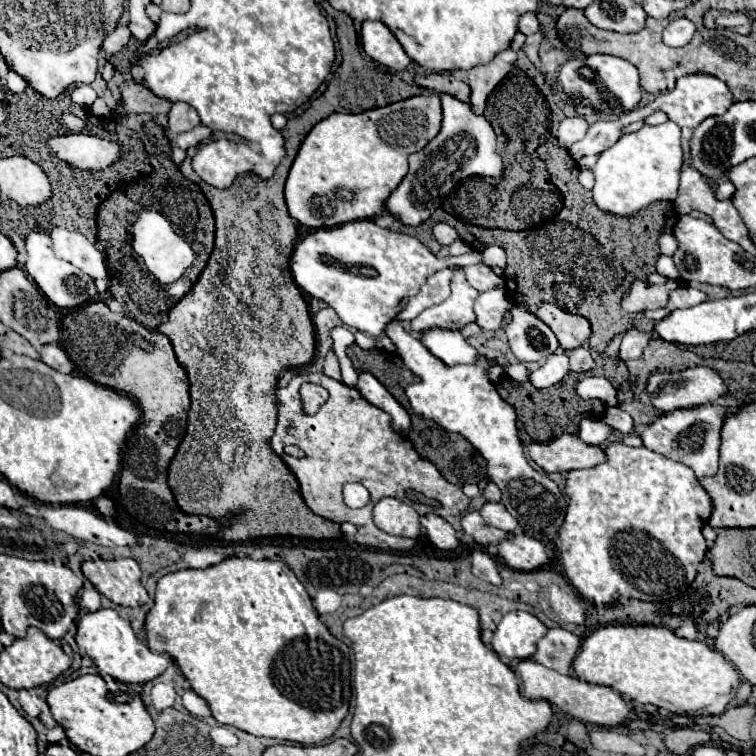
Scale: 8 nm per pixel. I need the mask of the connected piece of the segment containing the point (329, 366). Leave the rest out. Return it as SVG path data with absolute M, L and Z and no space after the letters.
M334 352L326 354L326 360L324 360L324 368L322 368L322 372L324 372L326 376L330 376L330 378L334 378L334 380L340 380L340 382L342 382L340 366L338 366L338 360L336 360Z

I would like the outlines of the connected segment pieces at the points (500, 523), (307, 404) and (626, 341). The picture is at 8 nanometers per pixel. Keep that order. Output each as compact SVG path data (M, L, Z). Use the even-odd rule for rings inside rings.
M484 504L482 510L480 510L482 518L486 524L490 526L496 526L500 530L506 530L506 532L514 532L518 528L518 522L512 518L512 514L502 506L502 504Z
M302 384L300 386L300 396L302 396L302 406L306 414L314 414L320 404L324 404L324 400L328 398L328 392L316 384Z
M628 330L628 332L622 336L618 360L626 362L626 360L630 360L630 358L640 358L642 348L648 344L648 340L650 340L650 334L644 334L644 332L638 332L638 330Z

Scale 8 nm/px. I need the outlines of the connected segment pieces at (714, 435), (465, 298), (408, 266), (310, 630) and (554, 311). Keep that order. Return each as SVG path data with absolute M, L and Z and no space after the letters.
M698 406L698 408L684 408L662 414L656 422L652 422L644 432L642 440L644 446L664 454L666 458L678 460L692 468L698 478L714 476L718 472L718 456L720 456L720 432L724 426L724 416L736 414L738 406Z
M454 268L454 276L452 276L450 286L452 286L452 294L448 300L424 310L422 314L418 314L410 322L412 332L422 334L432 328L460 330L466 324L476 320L472 306L476 302L478 292L472 286L468 286L468 280L464 276L464 268Z
M372 220L318 228L294 246L290 258L290 270L298 288L334 308L346 326L376 336L376 346L382 350L394 350L394 344L388 344L384 328L398 318L408 298L416 296L428 276L440 268L473 264L482 264L480 251L471 249L460 256L436 258L416 236L380 228Z
M230 556L230 558L222 560L220 564L214 564L214 566L204 568L204 570L178 570L178 572L166 574L158 580L154 606L146 616L144 628L146 628L148 648L152 648L154 652L166 652L174 658L174 662L180 666L182 674L190 682L190 688L208 702L212 716L220 724L234 726L234 728L244 730L252 736L290 740L290 742L298 742L298 744L318 744L318 742L330 738L338 730L340 722L344 720L344 716L348 712L348 706L342 700L342 680L340 680L342 652L338 650L338 640L322 624L322 620L318 618L318 614L312 606L308 592L304 590L300 580L294 576L294 572L284 562L254 560L254 558L248 558L248 556L246 558Z
M542 304L534 314L552 328L562 350L574 350L578 346L584 346L592 334L590 322L584 316L570 314L554 304Z

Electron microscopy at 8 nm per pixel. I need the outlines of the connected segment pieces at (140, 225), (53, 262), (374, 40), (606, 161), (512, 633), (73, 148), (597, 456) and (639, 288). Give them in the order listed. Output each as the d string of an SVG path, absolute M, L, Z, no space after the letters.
M150 210L140 212L140 218L134 222L130 232L134 236L134 240L132 240L134 252L144 260L150 274L154 274L162 284L178 280L194 260L194 252L192 252L190 244L182 238L182 234L178 234L174 230L170 220L158 212L150 212Z
M32 232L26 238L26 274L38 284L38 288L46 294L46 298L60 306L60 308L76 308L80 304L90 302L96 296L96 286L94 280L90 276L86 276L84 272L80 272L76 266L60 260L54 250L52 250L52 240L50 236L42 234L42 232Z
M366 20L362 24L360 36L362 36L362 48L372 60L392 70L408 68L410 56L404 52L404 48L400 46L400 42L396 40L396 36L390 32L386 24L376 20Z
M670 120L658 126L642 126L642 130L624 134L612 148L600 154L592 170L596 176L592 188L594 202L600 210L614 216L632 216L648 208L652 202L676 200L680 190L680 166L680 128Z
M508 612L492 638L492 648L498 656L506 658L530 658L536 652L536 642L548 632L548 628L528 612Z
M56 134L48 138L48 148L58 160L86 172L110 168L120 160L120 144L96 134Z
M562 434L542 444L532 442L528 444L528 454L544 472L570 472L604 462L602 448L584 444L576 434Z
M634 280L628 296L622 300L622 308L626 312L634 312L634 308L664 308L668 304L668 292L678 286L678 280L668 280L662 286Z

